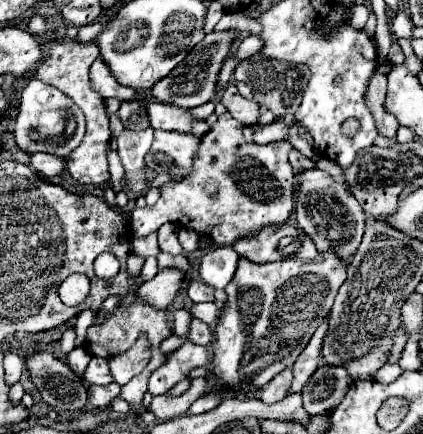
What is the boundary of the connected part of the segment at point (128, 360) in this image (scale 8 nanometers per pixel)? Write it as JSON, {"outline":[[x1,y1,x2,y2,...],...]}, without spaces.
{"outline":[[138,337,138,341,126,353,108,359,114,381,120,385,126,385,132,377,136,377,148,365,150,357,152,353,148,345,148,337]]}

